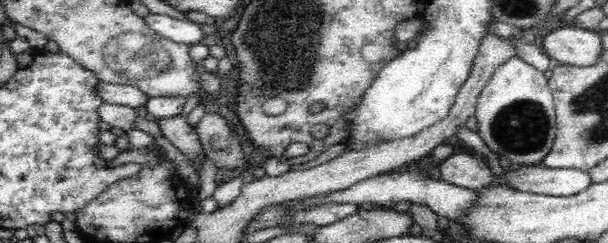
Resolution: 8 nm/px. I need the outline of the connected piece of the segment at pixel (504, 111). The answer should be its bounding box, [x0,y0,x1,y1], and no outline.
[475,55,556,168]

